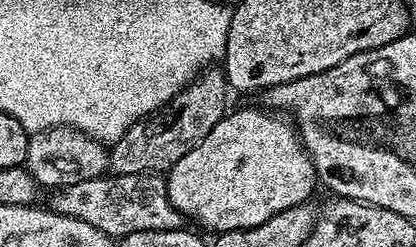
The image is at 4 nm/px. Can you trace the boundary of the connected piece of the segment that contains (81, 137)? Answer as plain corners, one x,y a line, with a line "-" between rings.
48,128
30,135
24,167
42,189
60,190
75,186
75,182
91,182
91,178
106,175
109,172
109,148
74,128

